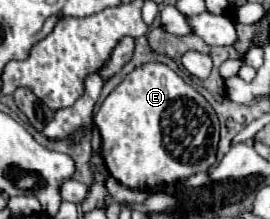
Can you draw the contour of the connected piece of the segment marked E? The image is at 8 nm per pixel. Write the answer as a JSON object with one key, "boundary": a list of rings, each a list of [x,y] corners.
{"boundary":[[[150,62],[130,72],[100,104],[94,124],[102,136],[100,154],[110,176],[132,190],[150,190],[158,184],[176,184],[192,174],[208,172],[216,162],[220,126],[214,108],[176,72],[160,62]]]}

